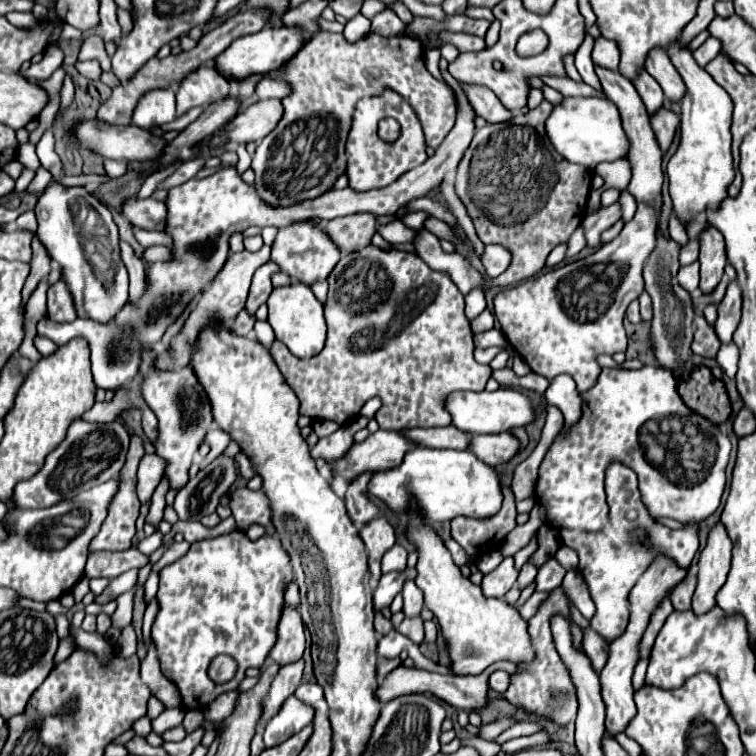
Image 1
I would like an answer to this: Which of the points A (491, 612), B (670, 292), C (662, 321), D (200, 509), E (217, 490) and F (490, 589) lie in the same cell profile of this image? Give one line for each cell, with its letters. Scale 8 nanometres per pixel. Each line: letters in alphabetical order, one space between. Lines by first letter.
A
B C
D E
F

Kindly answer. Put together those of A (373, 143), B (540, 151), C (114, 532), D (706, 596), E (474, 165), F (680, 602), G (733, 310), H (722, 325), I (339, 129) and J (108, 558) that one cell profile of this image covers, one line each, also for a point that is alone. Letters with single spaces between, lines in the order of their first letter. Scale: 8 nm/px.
A
B E
C
D
F
G H
I
J

